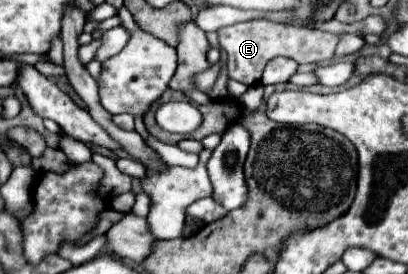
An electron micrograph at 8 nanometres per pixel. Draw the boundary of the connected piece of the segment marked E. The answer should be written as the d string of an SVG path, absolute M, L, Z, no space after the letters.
M252 19L246 23L236 23L230 27L218 29L218 43L222 51L228 55L228 75L244 85L260 83L262 71L266 63L274 57L290 57L298 63L320 63L330 61L334 57L334 49L338 45L340 35L324 33L310 27L294 27L294 25L280 25L270 19Z

